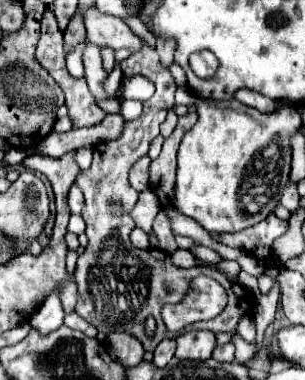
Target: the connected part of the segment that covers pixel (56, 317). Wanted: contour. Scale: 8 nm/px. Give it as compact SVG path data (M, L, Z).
M54 290L54 294L50 294L50 298L46 298L46 302L30 318L30 326L38 328L42 334L48 334L60 328L62 322L64 322L62 302L58 302L58 290Z

